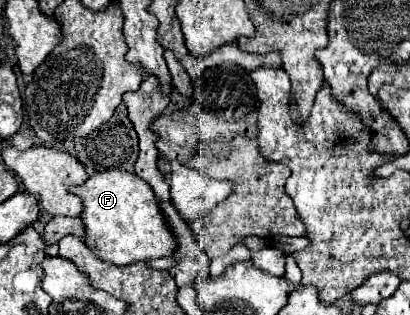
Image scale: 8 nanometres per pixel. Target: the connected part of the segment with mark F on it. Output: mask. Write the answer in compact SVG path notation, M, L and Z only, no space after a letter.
M106 169L70 191L84 203L84 239L100 259L114 265L130 265L136 261L166 257L178 249L178 239L170 229L166 215L162 213L160 199L154 195L154 189L136 173Z

